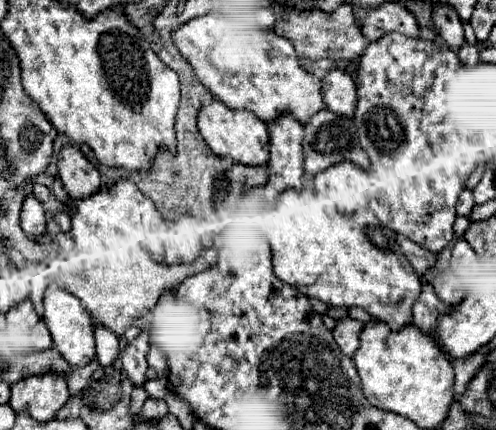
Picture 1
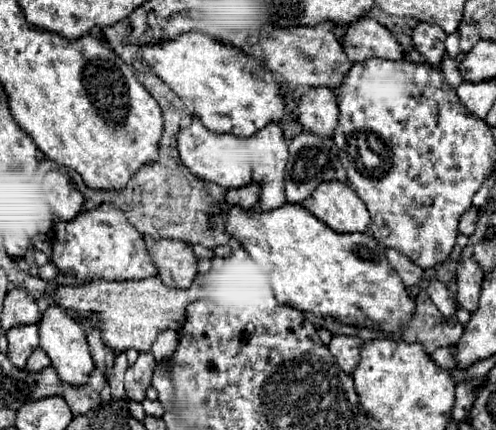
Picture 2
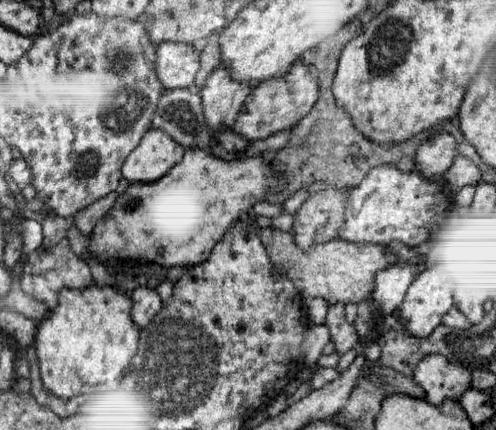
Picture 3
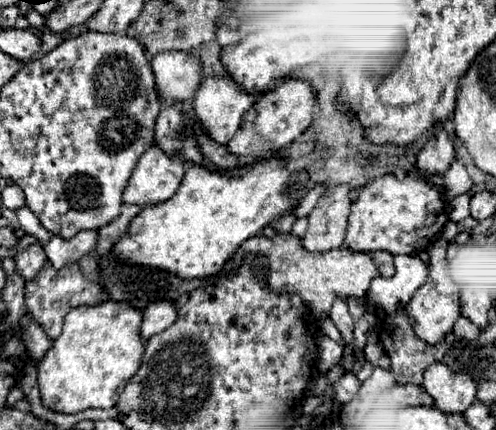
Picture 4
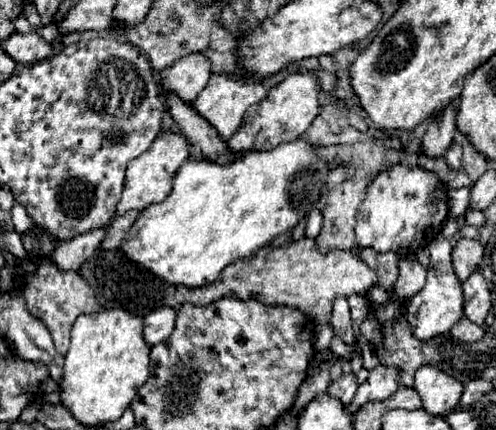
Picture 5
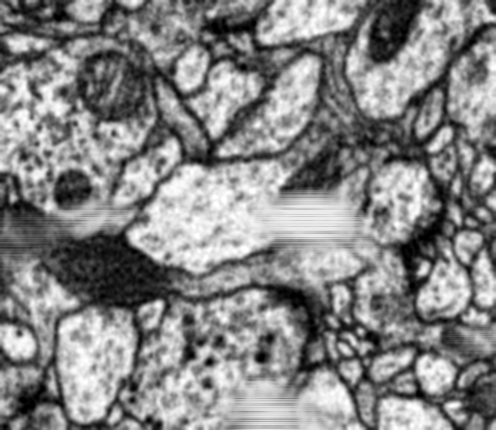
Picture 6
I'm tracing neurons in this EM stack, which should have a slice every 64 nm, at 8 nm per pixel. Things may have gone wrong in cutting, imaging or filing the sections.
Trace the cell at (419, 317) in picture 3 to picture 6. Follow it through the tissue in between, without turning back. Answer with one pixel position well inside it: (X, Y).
(447, 293)

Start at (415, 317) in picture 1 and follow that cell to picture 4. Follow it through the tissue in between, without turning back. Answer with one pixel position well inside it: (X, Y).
(51, 295)

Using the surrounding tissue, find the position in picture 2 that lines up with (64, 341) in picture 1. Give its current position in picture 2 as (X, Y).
(65, 365)

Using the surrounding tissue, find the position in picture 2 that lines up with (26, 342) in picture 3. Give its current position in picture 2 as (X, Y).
(459, 388)

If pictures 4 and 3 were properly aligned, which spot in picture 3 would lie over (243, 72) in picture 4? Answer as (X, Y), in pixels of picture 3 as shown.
(249, 53)

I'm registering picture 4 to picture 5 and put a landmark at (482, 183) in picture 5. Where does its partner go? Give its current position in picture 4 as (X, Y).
(485, 191)

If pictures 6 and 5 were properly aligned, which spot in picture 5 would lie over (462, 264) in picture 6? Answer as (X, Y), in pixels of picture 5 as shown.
(456, 271)

